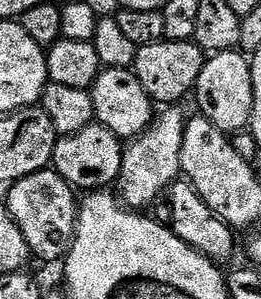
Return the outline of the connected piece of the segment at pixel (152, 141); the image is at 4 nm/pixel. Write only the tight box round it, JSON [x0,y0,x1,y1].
[117,123,185,205]

